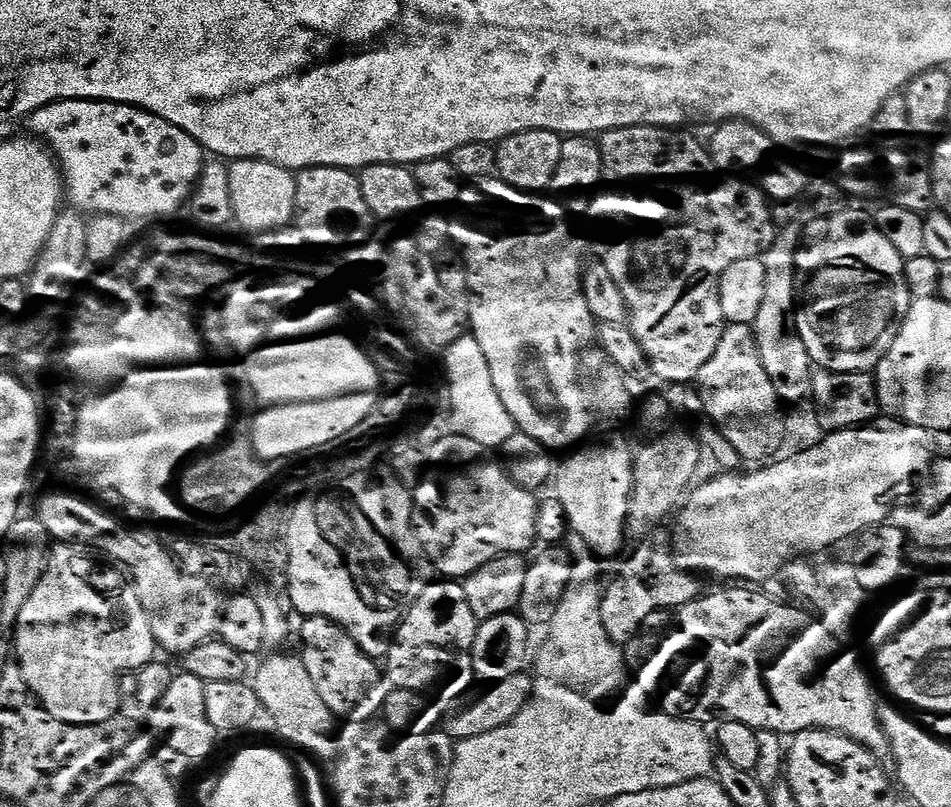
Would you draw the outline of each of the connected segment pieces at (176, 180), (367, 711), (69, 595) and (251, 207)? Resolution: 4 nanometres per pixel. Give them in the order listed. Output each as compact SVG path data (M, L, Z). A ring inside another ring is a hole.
M56 100L32 113L30 122L31 131L47 143L62 169L67 199L88 214L105 212L132 222L147 216L172 216L183 204L185 207L191 197L206 159L205 149L193 136L133 104L115 104L109 100Z
M309 616L298 633L298 640L304 643L302 659L310 674L310 682L314 682L318 698L326 702L333 717L344 722L362 722L381 715L390 691L385 673L342 625L325 616Z
M75 542L53 543L48 553L46 574L42 574L42 582L38 582L34 594L28 596L26 606L22 608L19 618L16 621L14 656L15 659L20 659L18 661L18 667L26 678L26 682L32 692L39 698L40 704L50 714L54 714L54 718L58 718L67 724L101 724L102 722L113 719L121 711L122 695L120 696L120 675L123 672L128 672L127 674L135 673L137 668L146 666L151 660L157 659L158 645L154 638L154 630L150 626L150 618L146 614L144 603L140 597L140 590L136 586L136 581L132 579L131 571L127 567L117 566L112 562L107 562L108 564L95 564L94 561L87 560L80 552L83 552L81 545Z
M233 160L228 164L228 169L230 170L230 198L232 199L232 214L237 225L240 223L241 226L249 232L249 234L255 234L258 232L271 232L274 228L281 228L293 223L296 214L296 176L293 175L289 169L278 166L277 164L271 164L266 160Z

